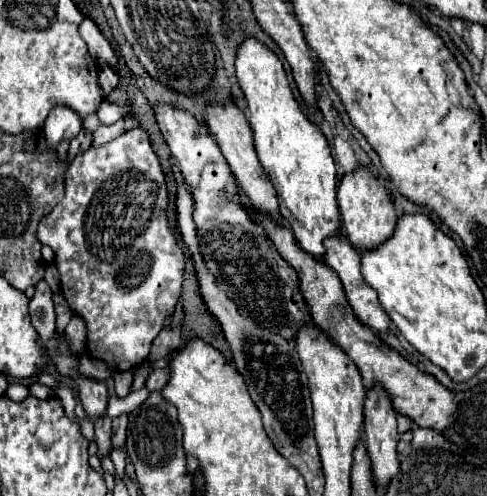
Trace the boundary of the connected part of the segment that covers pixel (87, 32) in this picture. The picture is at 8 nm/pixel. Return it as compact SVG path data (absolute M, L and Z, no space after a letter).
M85 19L79 25L79 35L83 37L83 41L89 47L91 57L95 57L99 64L106 64L115 69L115 65L117 65L115 51L111 49L111 45L107 43L107 39L103 37L103 33L97 29L97 25L91 19Z

